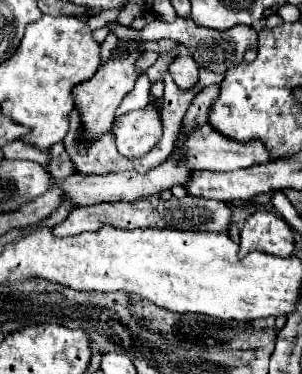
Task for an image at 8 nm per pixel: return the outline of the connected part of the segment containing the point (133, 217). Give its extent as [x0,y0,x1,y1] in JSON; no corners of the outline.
[53,198,231,236]

